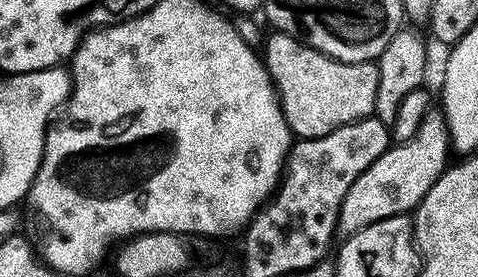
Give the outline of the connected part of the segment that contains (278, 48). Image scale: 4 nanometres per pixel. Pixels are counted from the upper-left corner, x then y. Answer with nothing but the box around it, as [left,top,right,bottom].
[261,30,379,139]

